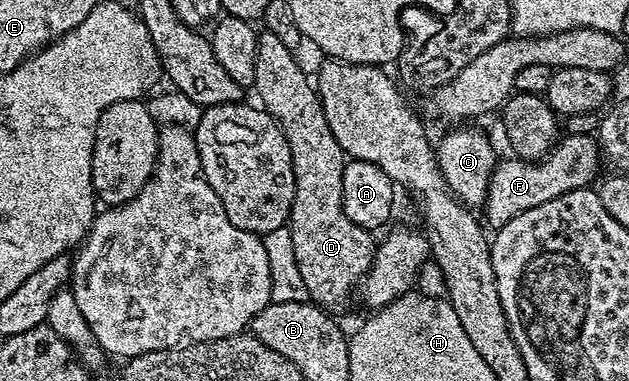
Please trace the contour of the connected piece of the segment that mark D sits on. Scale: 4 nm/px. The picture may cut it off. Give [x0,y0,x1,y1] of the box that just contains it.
[252,30,376,309]

